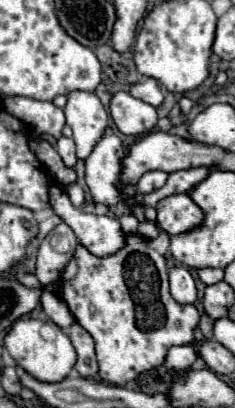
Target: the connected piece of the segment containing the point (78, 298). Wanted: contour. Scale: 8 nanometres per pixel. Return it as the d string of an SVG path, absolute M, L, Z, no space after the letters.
M166 232L154 240L128 236L126 246L106 258L92 256L84 246L78 246L62 272L60 296L78 324L94 338L100 364L98 376L104 382L124 386L138 374L162 366L168 348L194 340L200 312L194 304L182 306L170 296L164 258L168 244L170 236Z

